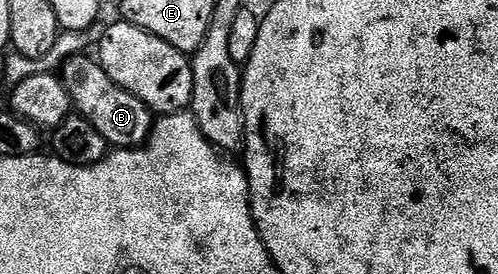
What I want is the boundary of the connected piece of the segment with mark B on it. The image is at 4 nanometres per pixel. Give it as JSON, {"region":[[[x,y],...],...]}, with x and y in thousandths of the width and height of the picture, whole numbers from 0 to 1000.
{"region":[[[189,204],[143,208],[127,237],[122,255],[127,314],[139,332],[149,409],[169,427],[203,493],[211,493],[217,533],[231,544],[275,544],[293,533],[303,504],[303,478],[311,467],[313,431],[275,347],[251,332],[211,259],[211,245],[199,234]]]}

